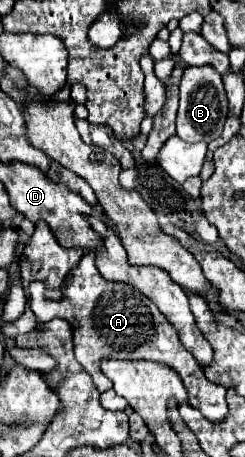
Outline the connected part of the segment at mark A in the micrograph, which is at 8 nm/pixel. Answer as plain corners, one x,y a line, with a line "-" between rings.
88,251
80,265
72,269
72,273
66,279
64,299
62,301
46,301
44,289
40,283
30,283
30,309
36,315
38,321
46,323
54,317
66,319
68,323
80,323
80,327
74,331
74,353
78,363
90,373
94,385
100,389
100,393
108,391
108,377
98,369
98,363
102,359
146,359
170,365
178,371
186,391
188,391
188,403
196,407
206,419
210,421
222,421
228,413
226,407
226,389
222,385
214,385
204,377
204,371
200,363
194,359
194,355
182,347
176,329
166,321
166,317
142,295
138,289
126,285
126,283
114,283
106,281
100,271
96,269
96,255
94,251

